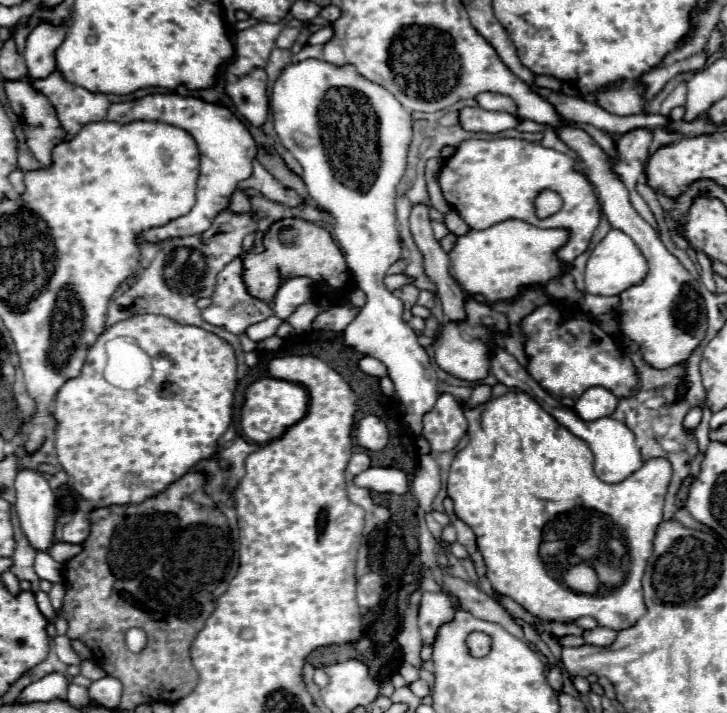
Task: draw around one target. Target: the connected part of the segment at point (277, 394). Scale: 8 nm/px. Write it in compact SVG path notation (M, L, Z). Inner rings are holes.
M264 378L254 382L250 388L254 392L254 404L249 405L249 433L252 434L249 434L247 438L258 444L280 438L292 424L302 420L308 412L308 394L302 384Z

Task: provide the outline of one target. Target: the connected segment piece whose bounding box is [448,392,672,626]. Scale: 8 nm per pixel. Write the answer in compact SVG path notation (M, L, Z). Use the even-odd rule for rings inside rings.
M508 392L504 396L492 398L482 406L472 410L464 410L468 418L468 436L470 444L462 448L450 466L448 476L448 496L454 500L454 514L466 522L476 534L476 546L486 564L486 576L492 588L498 594L506 594L524 606L528 612L544 618L544 620L558 620L558 622L572 622L580 616L592 616L596 622L634 622L636 606L636 622L644 616L646 606L642 598L642 576L646 570L646 560L652 554L652 540L656 534L658 524L662 522L662 506L664 506L664 492L668 480L672 478L672 468L668 468L668 460L648 460L638 472L628 476L620 484L604 484L592 466L592 452L584 440L574 436L568 428L556 422L530 394L526 392ZM574 508L594 510L598 514L608 516L616 526L622 528L626 546L632 552L632 564L628 568L626 580L606 594L578 594L564 586L562 582L554 580L540 558L540 542L544 524L558 514L570 512Z

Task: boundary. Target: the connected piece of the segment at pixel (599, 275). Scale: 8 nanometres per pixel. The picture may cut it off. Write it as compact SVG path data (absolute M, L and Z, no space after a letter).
M612 228L604 240L592 250L588 264L586 264L586 272L584 272L584 286L588 294L596 294L596 296L618 296L620 292L624 292L630 286L636 286L644 280L648 272L648 264L642 256L642 252L638 250L638 246L632 242L630 236L626 236L622 230Z

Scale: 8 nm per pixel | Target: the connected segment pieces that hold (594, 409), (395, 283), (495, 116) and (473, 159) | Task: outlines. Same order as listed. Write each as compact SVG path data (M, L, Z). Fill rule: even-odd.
M596 386L596 388L588 388L584 396L580 396L574 402L574 412L588 422L588 420L610 416L616 410L616 404L618 404L618 398L612 396L612 392Z
M404 274L387 275L384 278L384 285L388 290L394 291L403 285L411 284L413 280L413 278L407 277Z
M464 106L458 112L458 124L468 132L488 132L496 134L508 128L516 128L518 120L506 112L490 112L480 106Z
M494 138L494 140L466 140L456 146L456 156L444 162L440 172L440 186L446 202L464 218L474 230L490 228L508 218L518 218L538 228L568 228L570 240L560 248L558 256L564 262L574 262L586 252L594 230L600 224L600 204L590 180L574 170L574 160L568 154L544 148L542 144ZM552 190L562 198L562 208L540 220L536 216L534 200L540 192Z

